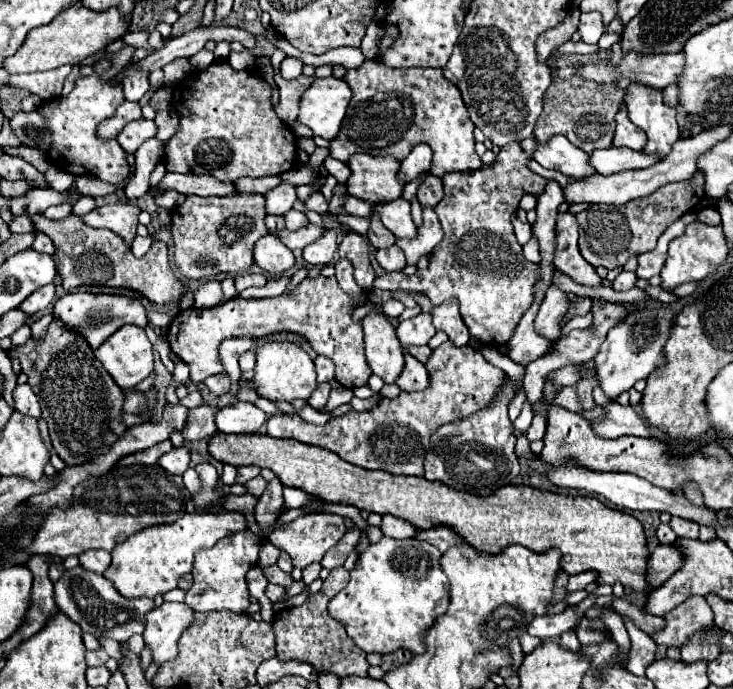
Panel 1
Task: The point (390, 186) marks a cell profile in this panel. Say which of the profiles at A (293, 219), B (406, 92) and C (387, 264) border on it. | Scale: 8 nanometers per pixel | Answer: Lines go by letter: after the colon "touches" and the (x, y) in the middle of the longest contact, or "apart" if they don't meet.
A: apart
B: touches (374, 155)
C: apart

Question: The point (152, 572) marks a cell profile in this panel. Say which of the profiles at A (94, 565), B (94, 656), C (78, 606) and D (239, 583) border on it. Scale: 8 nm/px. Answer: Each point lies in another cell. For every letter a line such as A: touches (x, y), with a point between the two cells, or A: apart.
A: touches (110, 563)
B: apart
C: touches (123, 595)
D: touches (213, 545)

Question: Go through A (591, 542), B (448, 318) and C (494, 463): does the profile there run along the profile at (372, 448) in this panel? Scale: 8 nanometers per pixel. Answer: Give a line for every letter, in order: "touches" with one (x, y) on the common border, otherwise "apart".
A: touches (342, 457)
B: touches (456, 344)
C: touches (442, 426)

